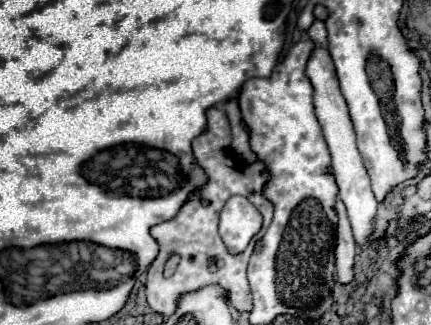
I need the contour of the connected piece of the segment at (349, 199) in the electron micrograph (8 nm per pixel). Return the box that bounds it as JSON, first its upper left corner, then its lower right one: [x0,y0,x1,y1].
[306,20,378,246]

